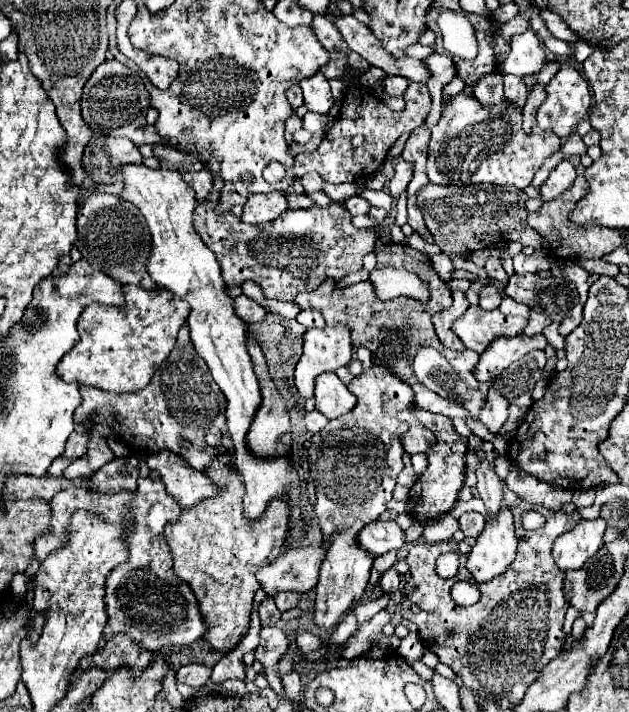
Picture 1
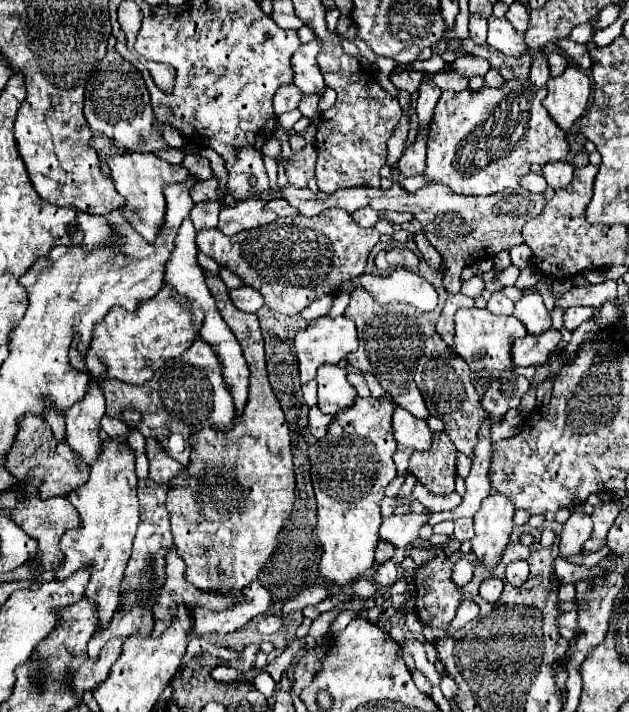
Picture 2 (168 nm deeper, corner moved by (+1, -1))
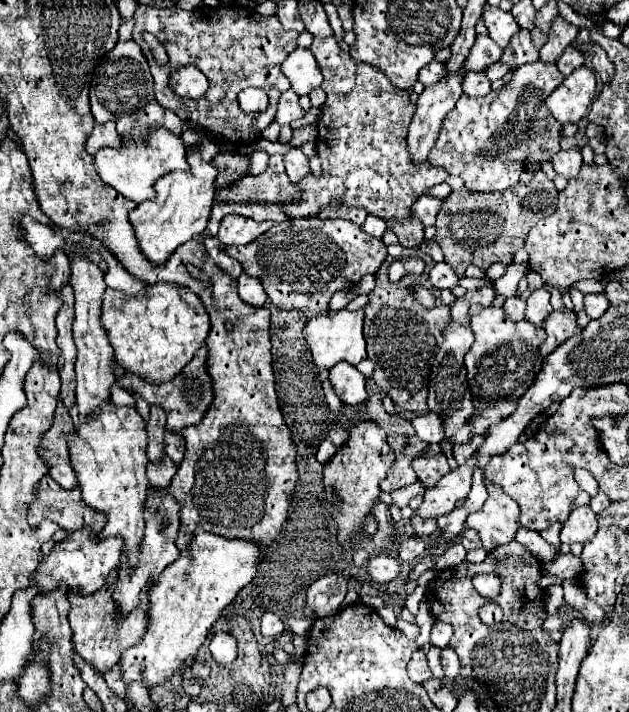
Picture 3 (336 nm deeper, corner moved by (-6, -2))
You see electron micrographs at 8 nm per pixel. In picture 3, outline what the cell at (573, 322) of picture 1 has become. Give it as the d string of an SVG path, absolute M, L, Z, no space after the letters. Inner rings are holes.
M586 294L584 296L584 308L586 308L588 316L594 320L600 318L608 310L608 306L610 306L610 302L604 294Z

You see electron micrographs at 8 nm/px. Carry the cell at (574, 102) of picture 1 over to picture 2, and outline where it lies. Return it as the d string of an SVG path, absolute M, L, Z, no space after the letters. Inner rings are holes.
M569 65L563 75L551 77L547 81L547 97L543 99L543 105L557 123L557 127L569 131L571 125L583 115L589 95L589 77L579 67Z

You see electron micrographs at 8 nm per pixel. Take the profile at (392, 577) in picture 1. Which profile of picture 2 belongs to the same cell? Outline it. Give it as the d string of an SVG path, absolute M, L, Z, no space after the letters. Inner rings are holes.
M385 561L383 565L379 565L377 573L375 573L375 583L381 587L391 587L397 581L397 567L393 561Z

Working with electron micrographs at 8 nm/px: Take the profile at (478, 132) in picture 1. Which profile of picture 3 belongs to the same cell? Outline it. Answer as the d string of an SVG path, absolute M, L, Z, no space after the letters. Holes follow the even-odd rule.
M542 60L522 64L502 90L492 90L484 98L462 96L446 114L434 148L428 154L432 166L444 166L448 174L460 176L468 190L494 192L506 190L520 180L528 164L546 162L560 150L562 126L552 118L546 98L564 80L556 64Z

